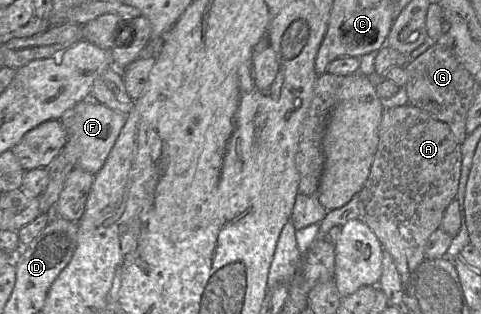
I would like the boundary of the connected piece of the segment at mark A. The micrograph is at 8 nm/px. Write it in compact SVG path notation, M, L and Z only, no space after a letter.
M409 103L402 106L383 109L382 118L378 128L378 144L375 156L368 176L358 191L357 218L364 222L375 233L383 248L383 251L386 251L391 255L400 275L403 290L404 284L407 282L410 274L417 268L422 260L425 259L424 251L429 236L440 227L445 209L457 195L461 168L460 150L461 146L456 142L449 126L446 123L434 118L427 111L424 111Z

